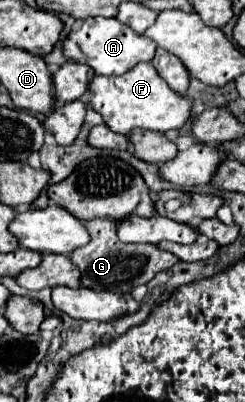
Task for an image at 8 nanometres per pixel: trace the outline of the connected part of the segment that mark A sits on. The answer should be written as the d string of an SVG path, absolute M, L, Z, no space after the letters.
M95 17L95 23L89 27L85 39L79 43L81 51L81 61L93 67L97 75L119 75L125 73L127 69L135 67L141 61L151 61L157 45L149 37L137 35L133 29L127 29L119 19L105 19L105 17Z

